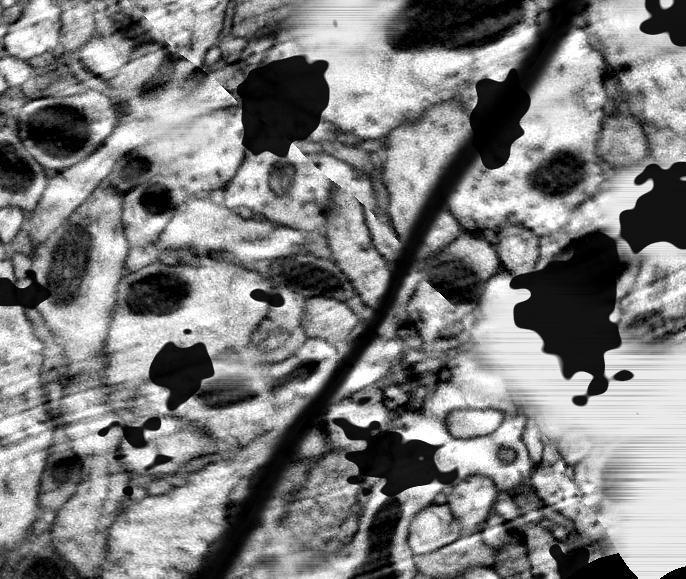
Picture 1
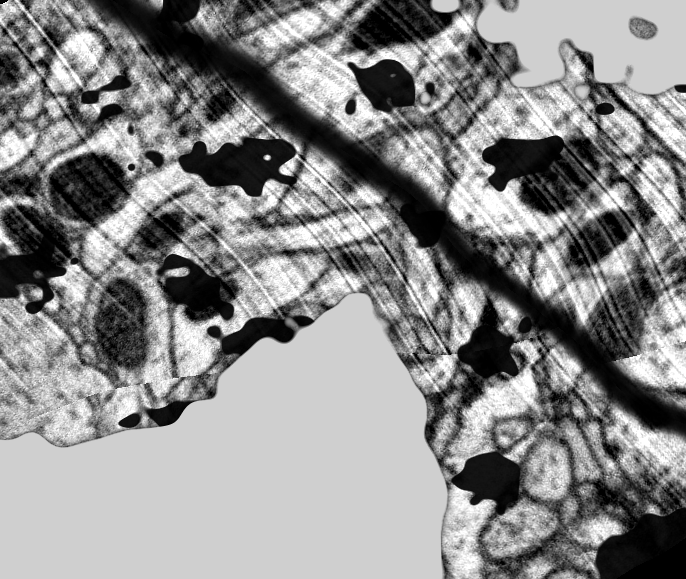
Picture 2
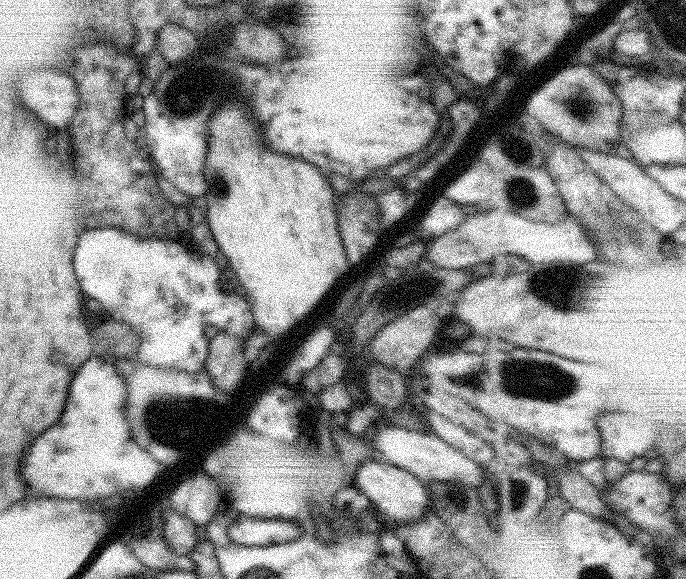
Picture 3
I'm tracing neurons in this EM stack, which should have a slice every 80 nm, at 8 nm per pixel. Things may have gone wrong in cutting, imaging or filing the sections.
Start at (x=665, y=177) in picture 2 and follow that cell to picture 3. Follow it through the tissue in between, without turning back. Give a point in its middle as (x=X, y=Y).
(x=81, y=456)

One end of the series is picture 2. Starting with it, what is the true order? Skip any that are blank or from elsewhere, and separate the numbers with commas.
2, 1, 3

